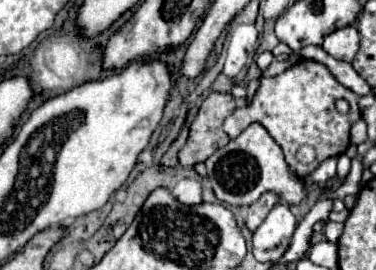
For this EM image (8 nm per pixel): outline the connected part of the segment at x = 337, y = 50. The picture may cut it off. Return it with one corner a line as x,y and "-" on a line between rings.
348,25
346,29
338,29
334,33
330,33
322,47
328,55
332,55
334,59
340,59
340,61
346,61
346,63
352,63
356,53
358,53
358,31
356,27

